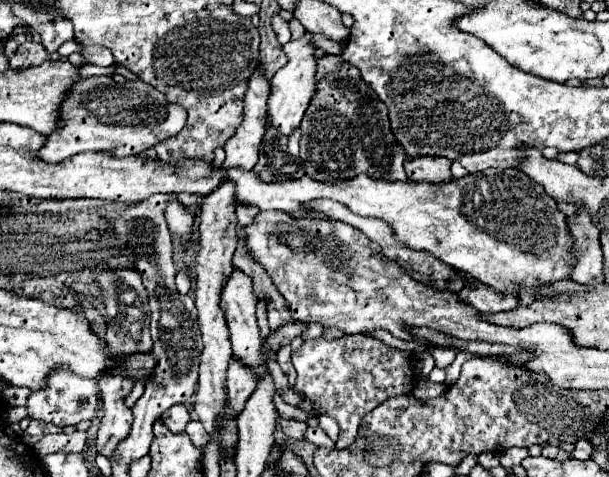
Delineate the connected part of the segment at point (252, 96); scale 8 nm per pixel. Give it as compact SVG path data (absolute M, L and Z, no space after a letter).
M260 63L254 69L252 77L248 79L248 89L244 95L244 119L240 127L236 129L236 133L224 145L224 151L226 151L226 159L222 163L224 171L234 167L242 171L250 171L256 165L260 143L266 131L266 119L268 119L268 113L266 113L268 91L270 91L270 85Z

